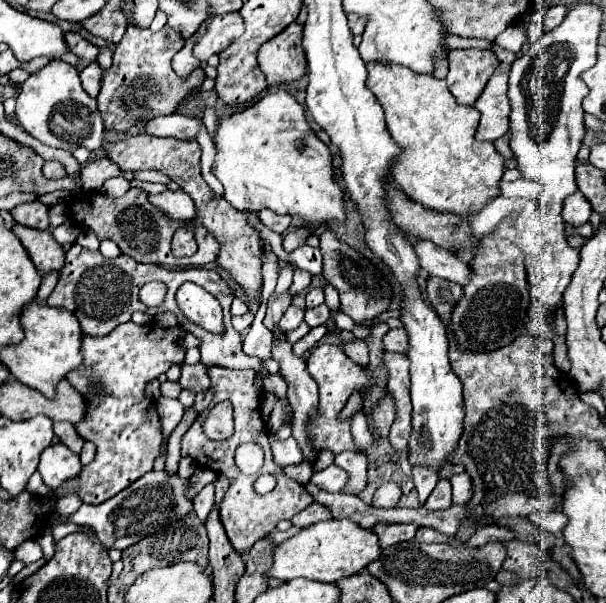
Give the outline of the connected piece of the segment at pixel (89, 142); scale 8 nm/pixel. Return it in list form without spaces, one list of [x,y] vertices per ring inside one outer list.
[[[58,59],[50,61],[22,83],[22,93],[16,99],[16,117],[32,137],[50,147],[66,151],[86,147],[88,151],[96,151],[102,145],[104,125],[96,101],[80,87],[76,67]]]

